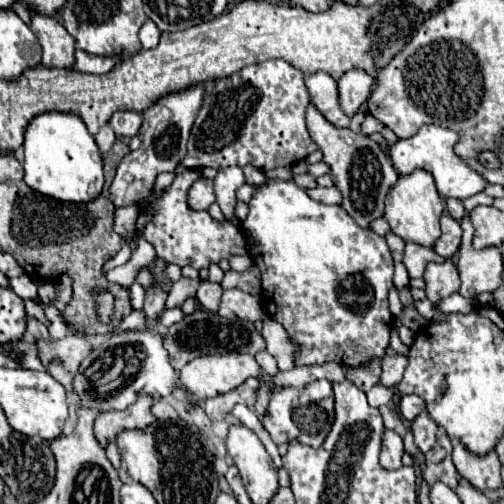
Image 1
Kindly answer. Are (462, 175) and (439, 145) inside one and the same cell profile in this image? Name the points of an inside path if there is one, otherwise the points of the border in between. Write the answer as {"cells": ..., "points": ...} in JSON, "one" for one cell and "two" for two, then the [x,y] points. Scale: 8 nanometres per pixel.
{"cells":"one","points":[[448,161]]}

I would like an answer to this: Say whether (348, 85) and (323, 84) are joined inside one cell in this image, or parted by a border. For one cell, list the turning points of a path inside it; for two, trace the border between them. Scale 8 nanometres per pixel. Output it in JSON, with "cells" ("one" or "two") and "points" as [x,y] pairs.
{"cells":"two","points":[[337,82],[340,109],[348,117],[351,118]]}

